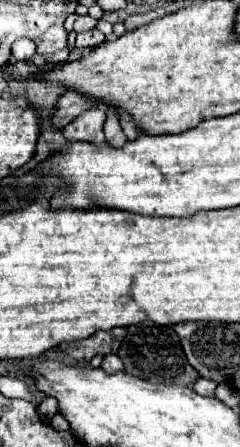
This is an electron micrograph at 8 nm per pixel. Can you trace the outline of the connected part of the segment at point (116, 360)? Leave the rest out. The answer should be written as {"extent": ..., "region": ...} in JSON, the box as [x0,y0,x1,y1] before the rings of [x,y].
{"extent":[102,355,122,373],"region":[[[106,355],[104,361],[102,361],[102,369],[106,373],[116,373],[116,371],[122,371],[122,361],[118,355]]]}

